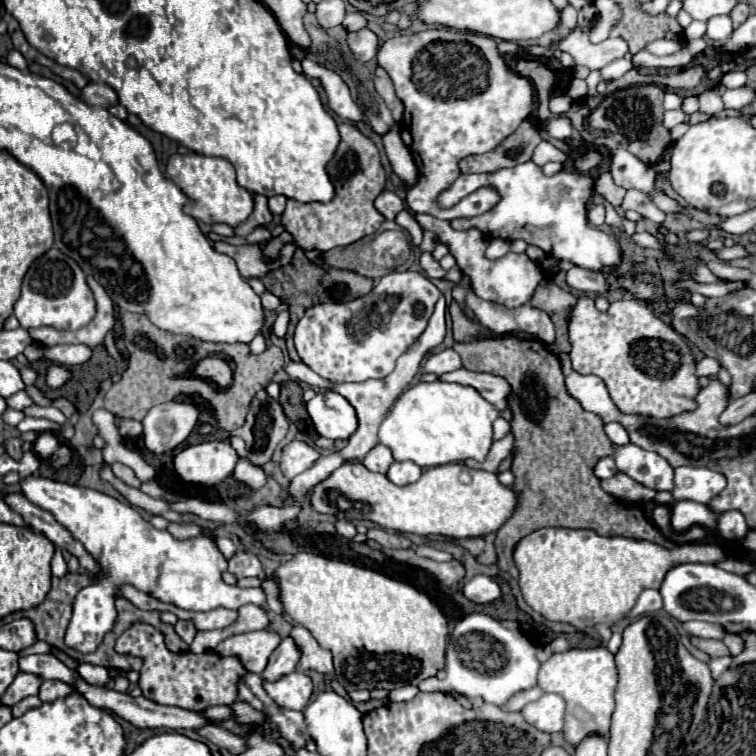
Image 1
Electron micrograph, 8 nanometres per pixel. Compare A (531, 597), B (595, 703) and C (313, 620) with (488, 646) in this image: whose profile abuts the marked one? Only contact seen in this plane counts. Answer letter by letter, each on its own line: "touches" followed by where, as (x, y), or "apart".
A: apart
B: touches (537, 672)
C: touches (445, 647)

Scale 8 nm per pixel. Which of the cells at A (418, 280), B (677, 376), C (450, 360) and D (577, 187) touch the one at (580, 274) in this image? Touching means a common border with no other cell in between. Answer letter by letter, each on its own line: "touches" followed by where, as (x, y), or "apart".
A: apart
B: touches (587, 294)
C: apart
D: touches (587, 269)

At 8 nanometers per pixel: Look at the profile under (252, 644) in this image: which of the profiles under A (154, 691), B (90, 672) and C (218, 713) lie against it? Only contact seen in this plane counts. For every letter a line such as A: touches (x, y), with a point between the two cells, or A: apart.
A: touches (233, 655)
B: apart
C: apart

